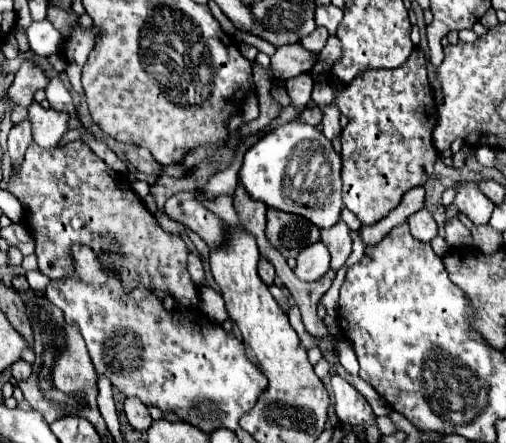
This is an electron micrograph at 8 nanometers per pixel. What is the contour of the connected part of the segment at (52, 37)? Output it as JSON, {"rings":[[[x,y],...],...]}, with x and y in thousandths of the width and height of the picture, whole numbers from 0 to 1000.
{"rings":[[[63,50],[59,63],[51,68],[55,90],[59,90],[59,108],[75,122],[75,126],[99,126],[111,122],[123,104],[123,77],[111,72],[111,63],[95,50]]]}

